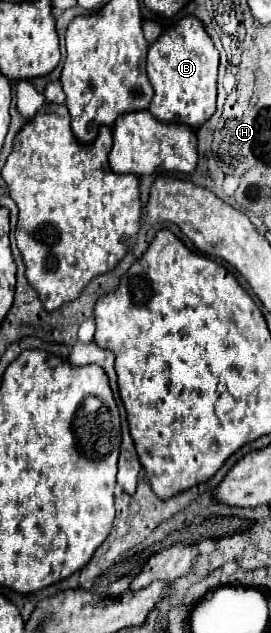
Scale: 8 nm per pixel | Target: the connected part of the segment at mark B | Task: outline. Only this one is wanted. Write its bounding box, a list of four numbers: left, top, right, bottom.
[147,16,219,128]

